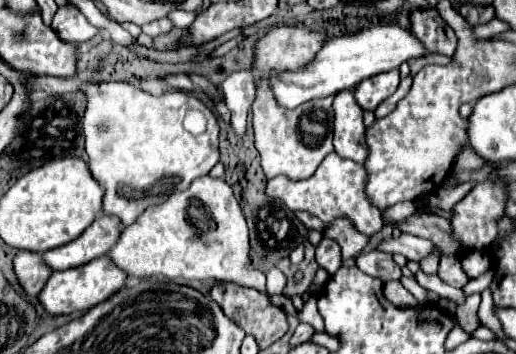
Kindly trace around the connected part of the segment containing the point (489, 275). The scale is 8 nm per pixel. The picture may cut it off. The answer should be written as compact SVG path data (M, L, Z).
M489 269L487 273L483 273L483 275L479 275L477 279L471 279L467 285L465 285L465 295L471 295L471 293L481 293L485 287L489 287L489 283L493 281L493 277L495 277L495 273L493 273L493 269Z

